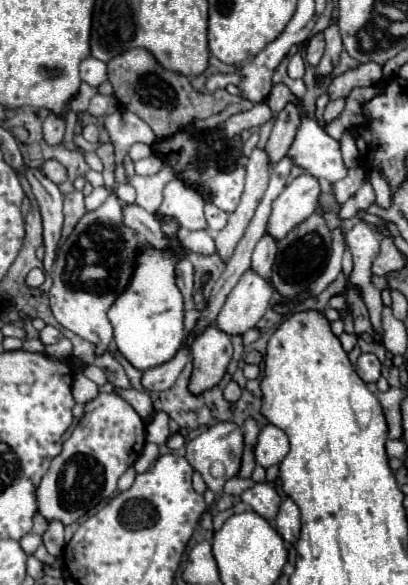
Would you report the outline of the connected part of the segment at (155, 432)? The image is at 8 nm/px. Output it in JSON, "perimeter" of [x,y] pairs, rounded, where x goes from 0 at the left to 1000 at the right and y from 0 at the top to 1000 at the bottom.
{"perimeter":[[[382,704],[373,721],[363,721],[358,728],[358,756],[377,756],[377,759],[402,759],[407,749],[417,745],[412,738],[412,708],[402,704]]]}

